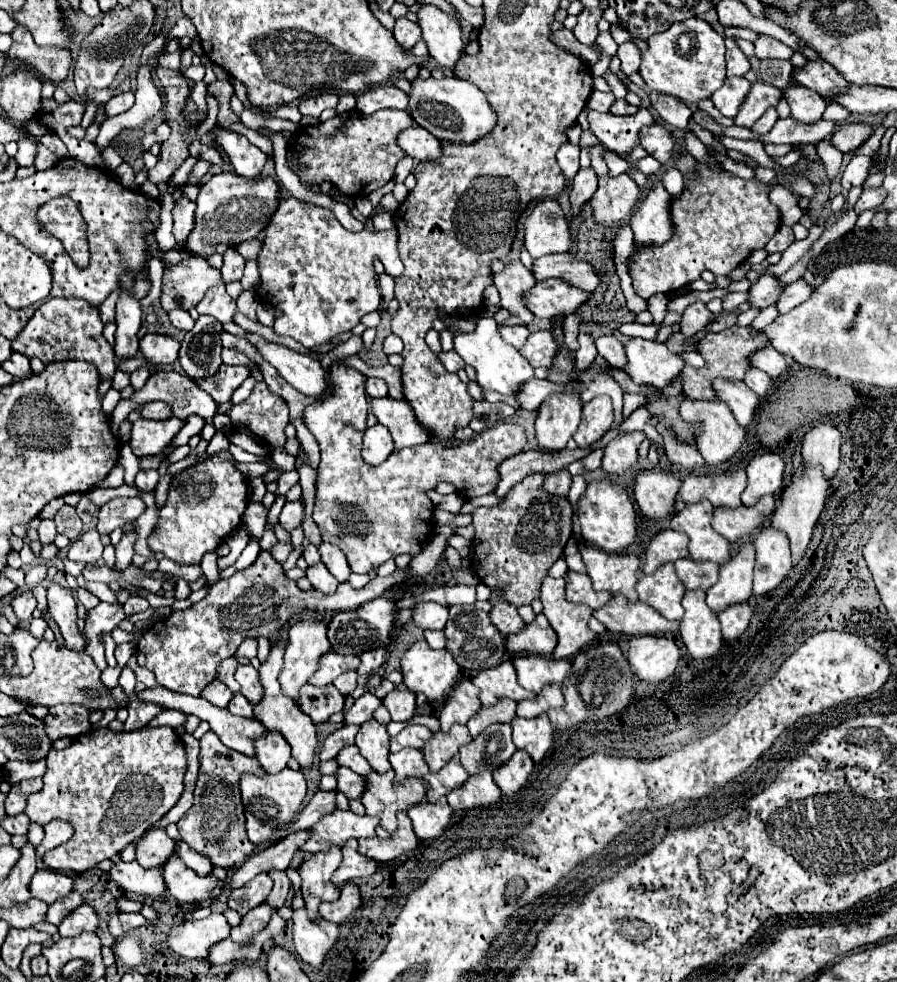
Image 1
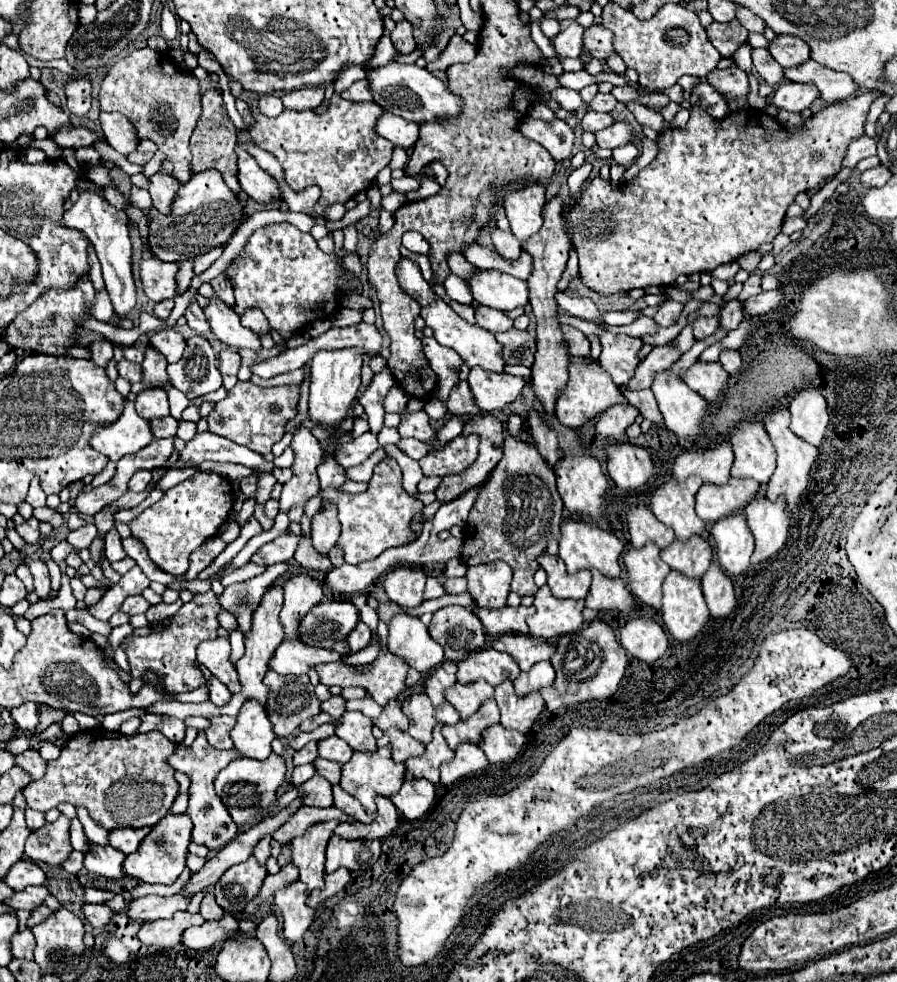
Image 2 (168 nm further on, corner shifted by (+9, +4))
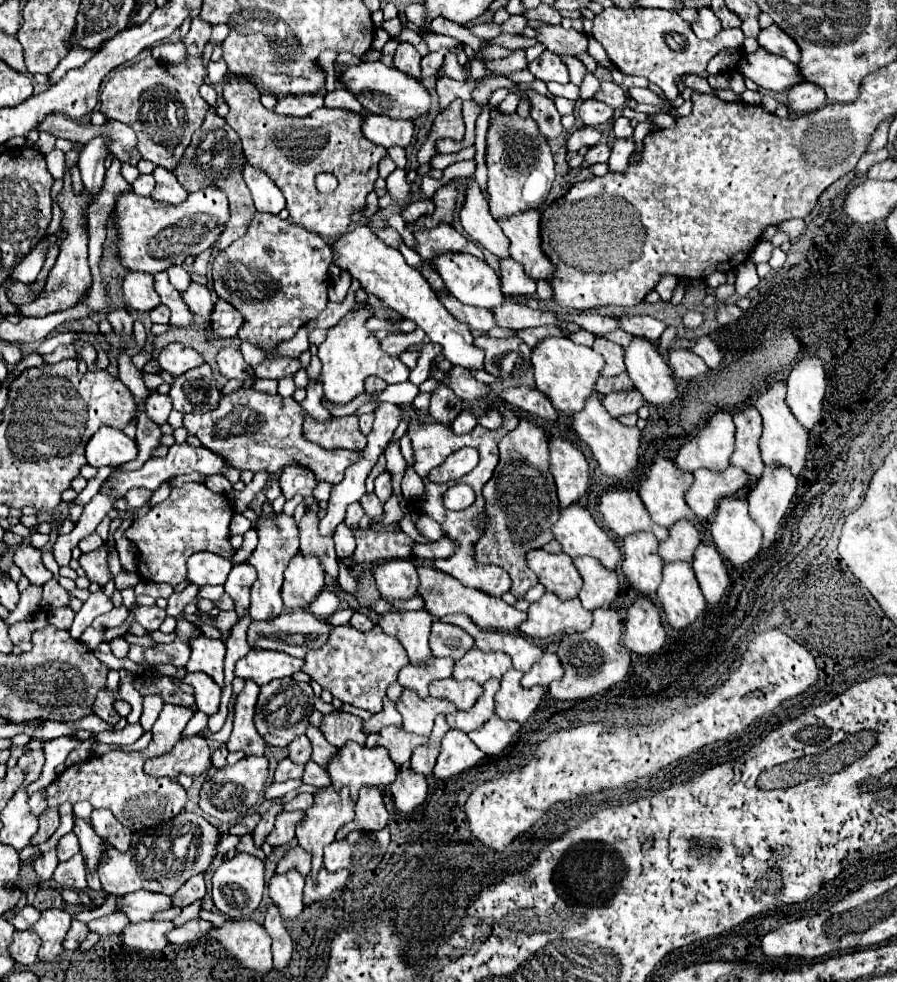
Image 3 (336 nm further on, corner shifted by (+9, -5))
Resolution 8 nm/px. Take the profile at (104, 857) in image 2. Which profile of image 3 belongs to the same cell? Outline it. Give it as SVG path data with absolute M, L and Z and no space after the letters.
M76 819L74 833L80 841L80 851L84 857L86 871L96 871L96 867L100 867L100 859L104 859L104 841L82 819Z

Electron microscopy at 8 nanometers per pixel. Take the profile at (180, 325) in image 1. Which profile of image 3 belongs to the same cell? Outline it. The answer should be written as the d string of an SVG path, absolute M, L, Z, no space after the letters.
M158 305L150 311L150 319L152 323L170 323L170 309L166 305Z

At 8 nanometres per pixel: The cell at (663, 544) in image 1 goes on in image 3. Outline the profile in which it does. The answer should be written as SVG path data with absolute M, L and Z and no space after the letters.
M612 489L604 493L598 503L598 509L606 525L622 539L626 535L634 535L642 531L654 533L658 541L664 541L668 537L668 529L652 523L644 503L640 501L634 489Z

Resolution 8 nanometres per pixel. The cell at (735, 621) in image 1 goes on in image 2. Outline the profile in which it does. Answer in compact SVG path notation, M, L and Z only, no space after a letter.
M710 564L700 582L710 614L728 616L734 610L734 588L732 580L724 574L724 570L718 564Z

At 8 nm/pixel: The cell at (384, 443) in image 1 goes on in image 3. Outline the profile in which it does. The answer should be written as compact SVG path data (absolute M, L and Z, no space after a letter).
M238 389L222 397L216 411L206 411L206 415L184 415L184 427L188 433L196 435L204 447L216 451L240 471L250 469L276 473L278 469L296 461L310 467L318 481L340 483L340 479L344 479L344 471L350 467L350 463L356 463L362 453L348 449L324 451L302 437L302 423L304 409L298 401L292 397L258 393L254 389Z

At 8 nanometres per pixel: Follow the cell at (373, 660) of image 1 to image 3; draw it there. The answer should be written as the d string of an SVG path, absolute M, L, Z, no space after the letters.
M358 611L352 615L350 625L352 625L352 627L356 627L358 631L370 631L370 629L374 627L374 623L372 623L366 615L362 615L362 613L358 613Z

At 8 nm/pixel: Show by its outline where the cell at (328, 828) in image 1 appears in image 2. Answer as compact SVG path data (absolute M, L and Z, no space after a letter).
M300 806L294 814L290 814L290 818L272 834L272 838L280 844L288 844L292 838L296 838L296 834L304 834L304 830L316 822L328 820L328 818L336 818L340 822L352 822L352 818L348 818L342 810L338 810L336 806L330 808L316 808L316 806Z

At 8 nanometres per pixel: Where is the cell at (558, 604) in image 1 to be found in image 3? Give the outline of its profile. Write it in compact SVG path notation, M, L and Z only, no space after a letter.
M544 593L540 601L532 603L528 609L528 621L520 625L520 633L526 637L546 639L552 635L562 635L568 629L582 633L592 625L592 613L580 605L580 599L560 601L554 593Z

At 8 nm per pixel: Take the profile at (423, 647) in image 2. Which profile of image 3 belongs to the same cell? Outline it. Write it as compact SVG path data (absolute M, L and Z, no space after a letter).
M420 609L420 611L384 613L378 625L386 635L392 635L400 641L400 645L410 657L410 663L420 665L432 657L432 651L428 645L432 615L428 611Z

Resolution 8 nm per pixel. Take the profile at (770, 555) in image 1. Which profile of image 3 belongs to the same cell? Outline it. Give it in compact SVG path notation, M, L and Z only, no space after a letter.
M766 467L760 481L756 483L756 487L748 493L748 503L750 503L750 515L752 515L752 521L762 529L762 549L760 553L764 553L766 549L770 549L776 541L776 533L782 525L782 519L786 517L788 509L790 509L790 503L792 503L792 497L796 493L796 477L784 469L784 467L776 467L776 469L770 469Z

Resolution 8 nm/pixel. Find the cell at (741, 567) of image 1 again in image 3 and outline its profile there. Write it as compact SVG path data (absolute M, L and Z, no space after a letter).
M746 497L722 499L710 531L718 553L732 567L750 563L762 543L762 531L748 515Z

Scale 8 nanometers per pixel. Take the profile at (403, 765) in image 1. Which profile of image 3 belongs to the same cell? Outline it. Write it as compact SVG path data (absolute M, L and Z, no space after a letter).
M394 725L392 727L384 727L380 731L380 739L378 739L378 745L388 749L390 759L398 767L408 765L410 757L412 757L412 751L418 745L422 745L422 743L428 743L428 739L420 737L420 735L414 735L414 733L408 733L402 727L394 727Z

